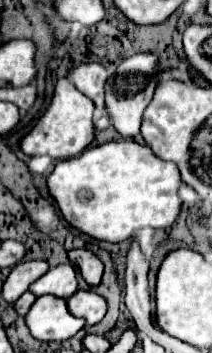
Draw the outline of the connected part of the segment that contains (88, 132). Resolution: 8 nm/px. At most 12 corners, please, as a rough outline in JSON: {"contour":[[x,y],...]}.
{"contour":[[60,79],[20,147],[78,157],[94,141],[94,103]]}

